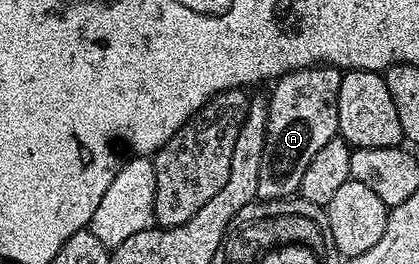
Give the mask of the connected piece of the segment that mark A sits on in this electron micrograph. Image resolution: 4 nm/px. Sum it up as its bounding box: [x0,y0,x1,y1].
[258,64,342,201]

